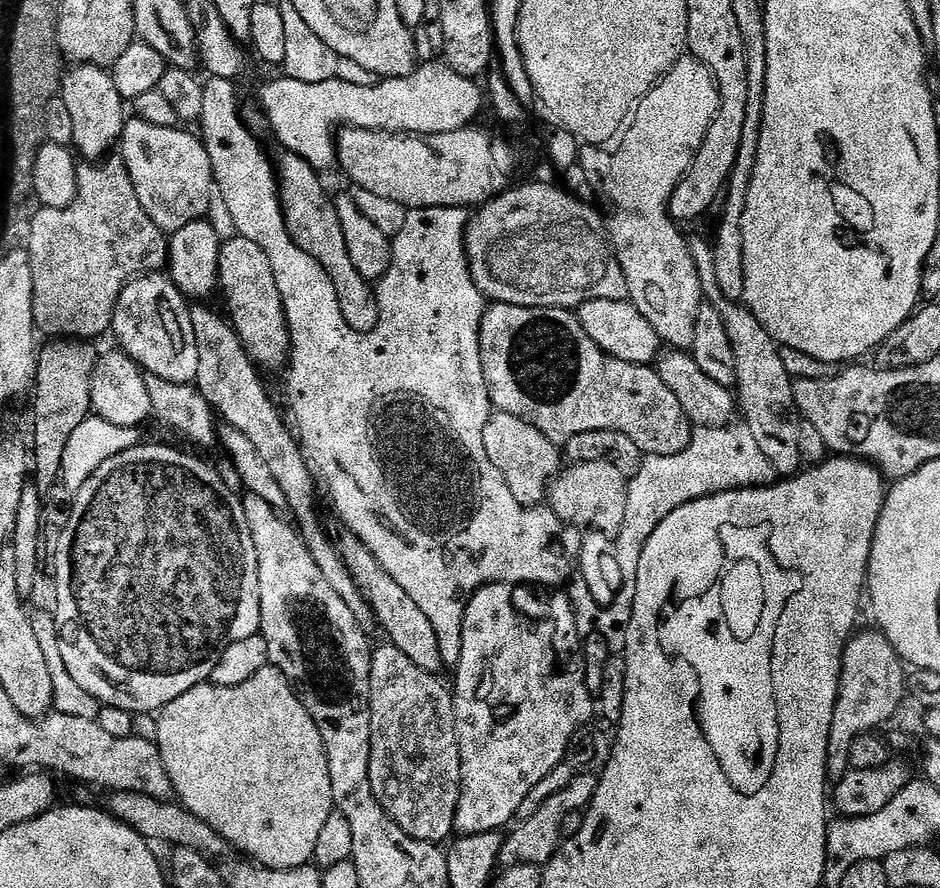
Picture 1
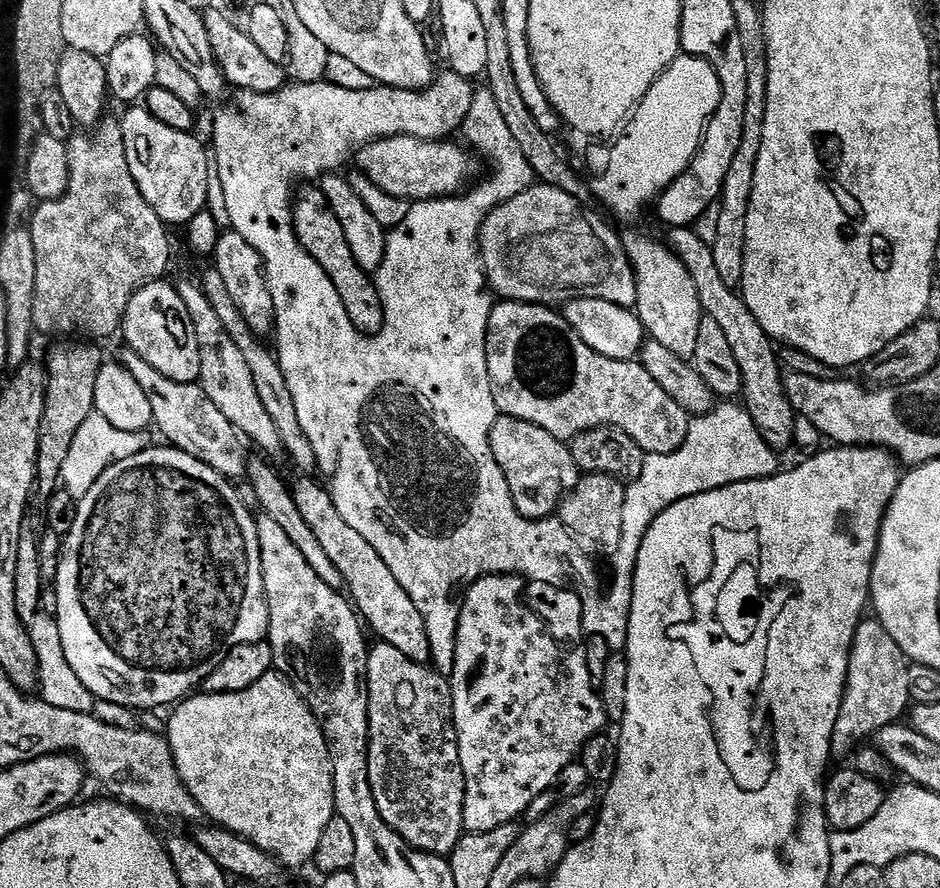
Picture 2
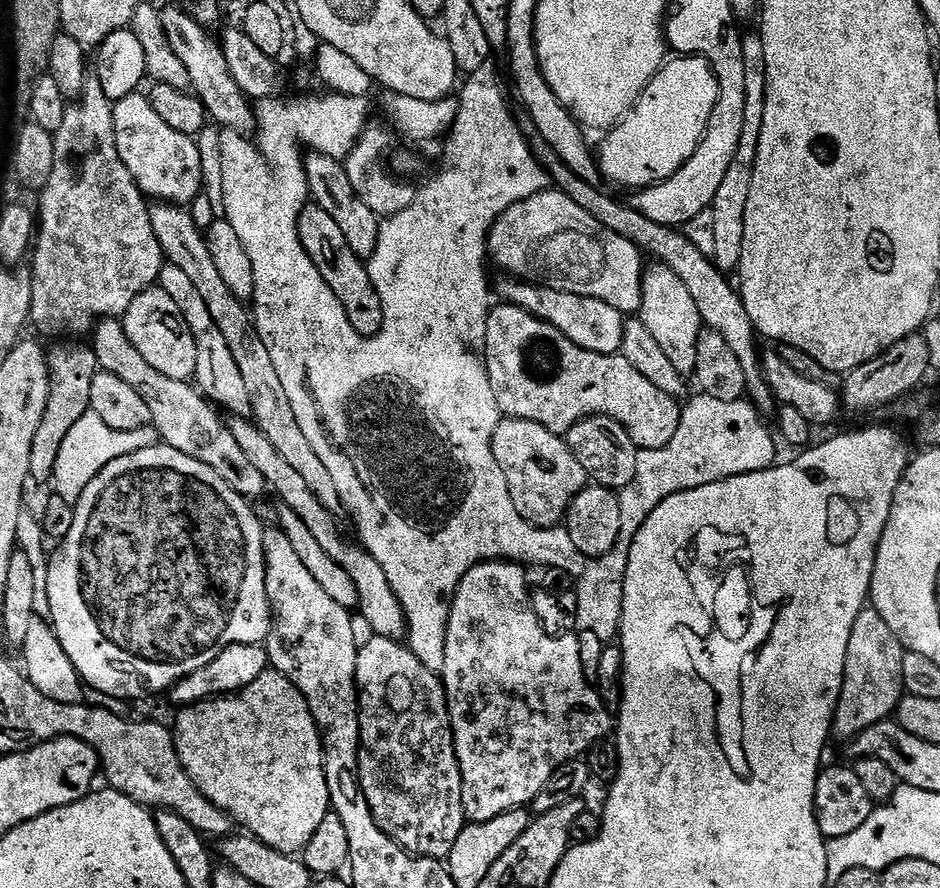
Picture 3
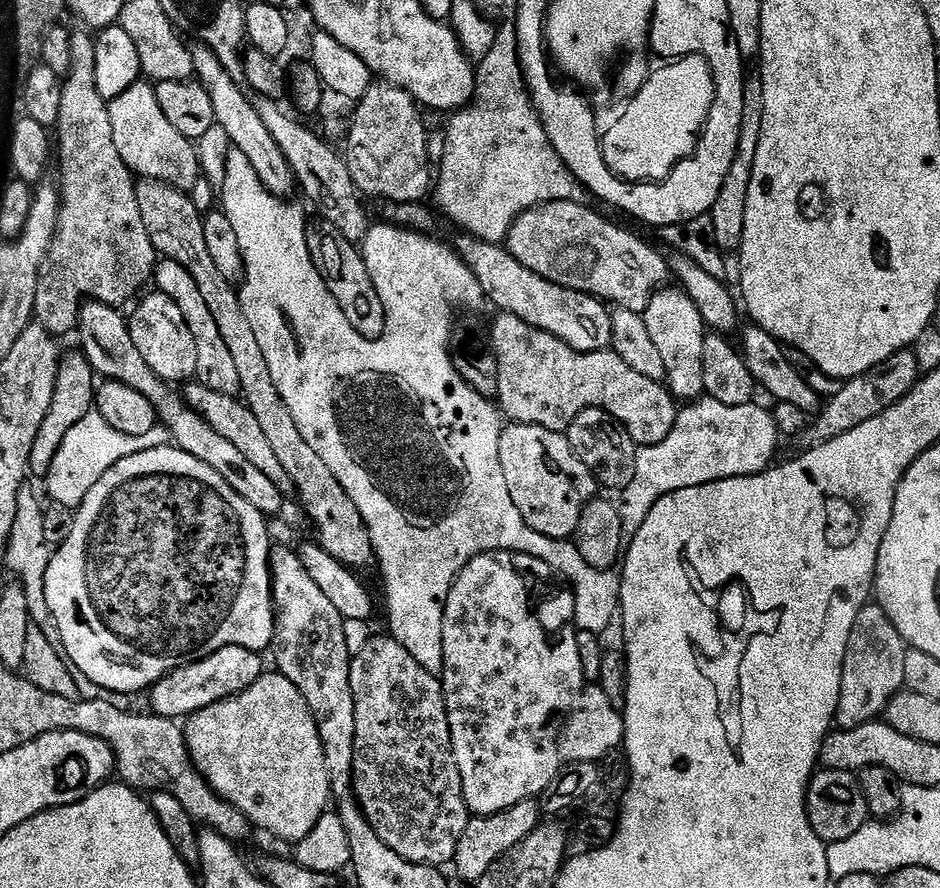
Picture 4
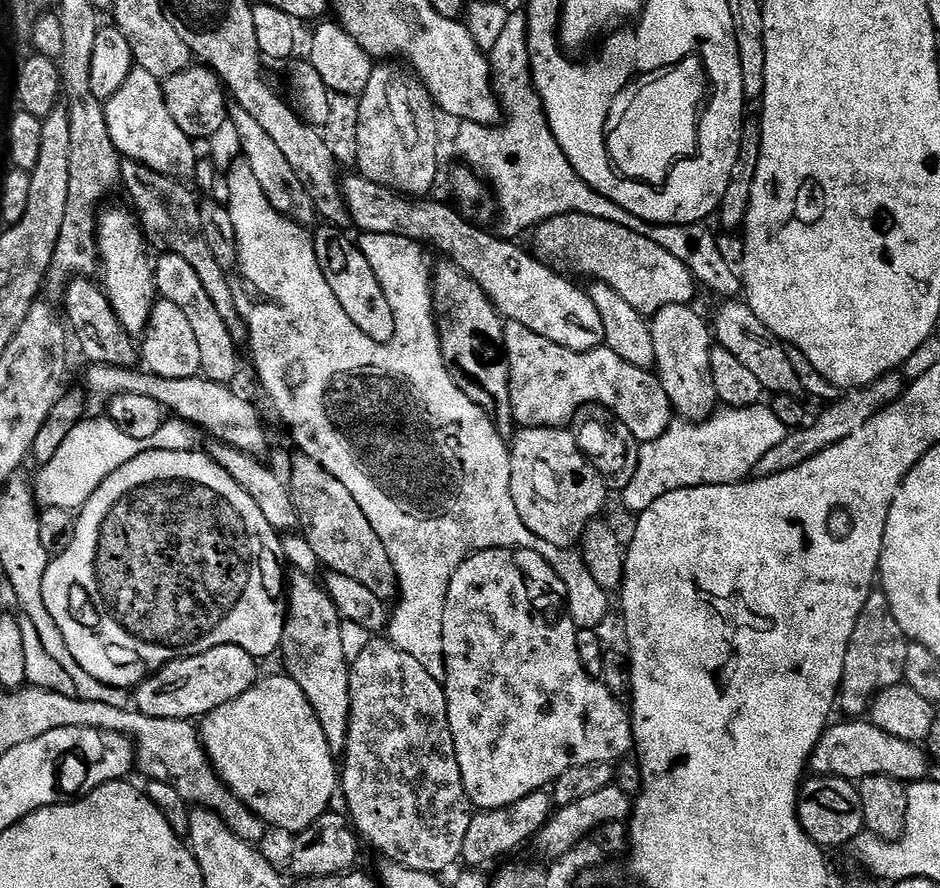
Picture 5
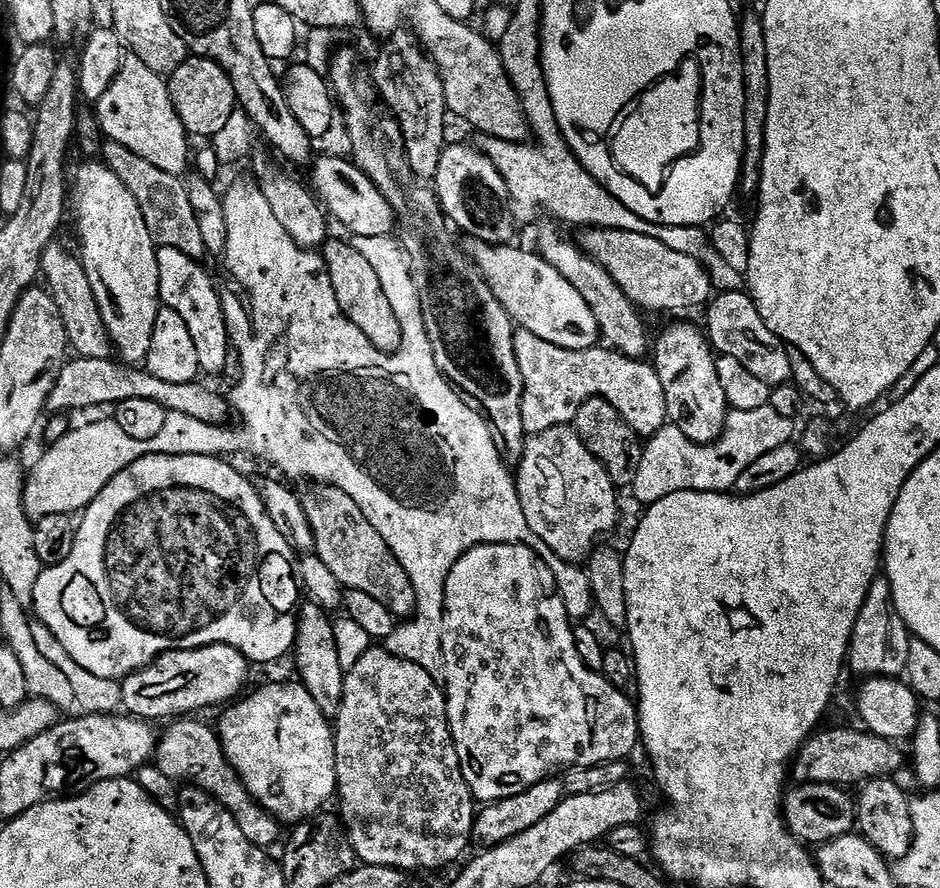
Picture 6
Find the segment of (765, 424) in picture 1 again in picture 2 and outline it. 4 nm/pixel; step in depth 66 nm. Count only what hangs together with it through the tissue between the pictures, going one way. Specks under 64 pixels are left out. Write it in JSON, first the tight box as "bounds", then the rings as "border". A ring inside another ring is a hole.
{"bounds":[666,227,798,454],"border":[[[695,227],[668,228],[666,243],[672,253],[686,266],[690,278],[694,278],[694,286],[698,290],[698,302],[704,316],[714,318],[718,326],[730,341],[730,350],[738,362],[738,370],[742,370],[743,407],[747,408],[750,418],[754,418],[754,426],[758,426],[758,434],[778,454],[784,454],[787,448],[793,447],[794,422],[798,413],[790,406],[790,398],[786,398],[782,365],[774,342],[758,326],[758,318],[750,314],[743,295],[737,289],[726,286],[718,274],[718,265],[714,263],[711,243],[696,233]]]}

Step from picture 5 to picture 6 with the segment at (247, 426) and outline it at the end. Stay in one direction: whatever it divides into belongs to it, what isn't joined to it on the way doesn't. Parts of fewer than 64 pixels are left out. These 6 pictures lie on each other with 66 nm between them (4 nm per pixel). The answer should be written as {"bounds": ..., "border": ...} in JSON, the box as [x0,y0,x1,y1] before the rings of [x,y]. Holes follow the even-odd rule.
{"bounds":[47,356,230,425],"border":[[[76,356],[69,359],[58,374],[54,390],[50,390],[47,411],[52,414],[73,414],[83,408],[100,408],[103,404],[115,406],[130,398],[146,398],[150,402],[158,402],[158,406],[168,412],[186,414],[190,418],[198,418],[198,422],[223,425],[224,418],[228,412],[230,414],[229,401],[225,397],[223,400],[218,393],[211,392],[206,385],[200,383],[162,382],[162,378],[154,378],[154,374],[140,366],[127,366],[112,358],[103,360]]]}

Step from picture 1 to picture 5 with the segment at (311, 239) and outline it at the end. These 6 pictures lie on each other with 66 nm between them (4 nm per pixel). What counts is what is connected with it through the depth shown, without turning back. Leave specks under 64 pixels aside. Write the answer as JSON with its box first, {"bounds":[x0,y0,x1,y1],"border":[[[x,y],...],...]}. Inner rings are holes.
{"bounds":[312,226,394,344],"border":[[[323,226],[312,236],[312,244],[316,247],[318,266],[322,266],[326,282],[330,282],[330,290],[334,290],[334,298],[342,302],[342,310],[346,310],[346,318],[366,334],[366,338],[375,344],[388,344],[394,338],[394,314],[390,310],[390,302],[386,302],[386,294],[365,258],[359,243],[347,240],[341,229],[336,226]]]}

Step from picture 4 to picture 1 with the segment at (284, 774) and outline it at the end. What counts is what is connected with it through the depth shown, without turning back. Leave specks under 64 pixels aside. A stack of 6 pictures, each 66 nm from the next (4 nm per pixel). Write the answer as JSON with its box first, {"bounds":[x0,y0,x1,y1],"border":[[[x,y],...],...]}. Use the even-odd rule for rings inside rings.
{"bounds":[154,666,334,872],"border":[[[269,666],[258,670],[254,678],[242,682],[242,686],[218,686],[211,682],[200,684],[197,688],[186,690],[174,702],[170,702],[165,708],[160,709],[156,724],[156,736],[154,743],[160,748],[162,762],[166,766],[166,774],[170,774],[170,782],[175,799],[184,807],[191,810],[206,826],[214,826],[222,838],[232,845],[237,853],[243,854],[249,861],[255,862],[262,868],[273,868],[275,872],[285,872],[291,868],[301,868],[309,863],[314,854],[314,846],[318,846],[318,838],[322,831],[322,825],[326,818],[334,811],[332,803],[332,787],[330,786],[330,766],[326,758],[326,750],[322,742],[322,734],[314,722],[314,718],[304,708],[304,700],[296,697],[297,689],[293,681],[287,680],[284,673],[275,666]]]}

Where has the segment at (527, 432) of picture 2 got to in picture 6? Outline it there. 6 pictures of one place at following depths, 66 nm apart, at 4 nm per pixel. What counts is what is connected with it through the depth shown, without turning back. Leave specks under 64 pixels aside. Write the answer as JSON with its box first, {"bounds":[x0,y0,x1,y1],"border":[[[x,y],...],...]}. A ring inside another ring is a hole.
{"bounds":[514,427,618,565],"border":[[[575,427],[551,428],[537,436],[528,436],[519,465],[514,472],[514,479],[526,524],[562,560],[577,565],[587,561],[597,547],[596,539],[616,528],[618,489],[598,462],[598,458],[590,454]]]}

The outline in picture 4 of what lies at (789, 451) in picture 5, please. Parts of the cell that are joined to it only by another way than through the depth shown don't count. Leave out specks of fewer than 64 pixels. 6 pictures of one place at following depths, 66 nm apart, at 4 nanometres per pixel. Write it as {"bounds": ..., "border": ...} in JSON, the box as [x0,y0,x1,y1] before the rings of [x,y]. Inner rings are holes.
{"bounds":[803,350,922,449],"border":[[[905,350],[886,358],[886,362],[874,366],[874,370],[856,376],[853,380],[843,381],[838,394],[831,397],[819,409],[814,423],[804,433],[803,447],[805,449],[817,448],[819,444],[825,444],[846,434],[846,430],[854,430],[854,426],[862,426],[862,422],[870,422],[870,418],[878,418],[878,414],[882,414],[882,410],[890,410],[890,406],[904,400],[906,394],[910,394],[910,390],[914,390],[921,375],[922,371],[915,351]]]}

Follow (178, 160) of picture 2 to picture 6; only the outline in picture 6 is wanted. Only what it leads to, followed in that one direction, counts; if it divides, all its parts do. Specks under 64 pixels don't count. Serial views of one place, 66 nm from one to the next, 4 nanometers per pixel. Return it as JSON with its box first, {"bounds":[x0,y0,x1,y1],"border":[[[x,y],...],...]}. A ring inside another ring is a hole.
{"bounds":[95,58,190,177],"border":[[[135,58],[125,59],[110,90],[102,94],[95,108],[100,131],[108,140],[126,146],[126,150],[138,154],[138,158],[146,158],[146,162],[171,176],[183,177],[189,171],[190,137],[174,110],[165,77],[150,70],[150,66]]]}

